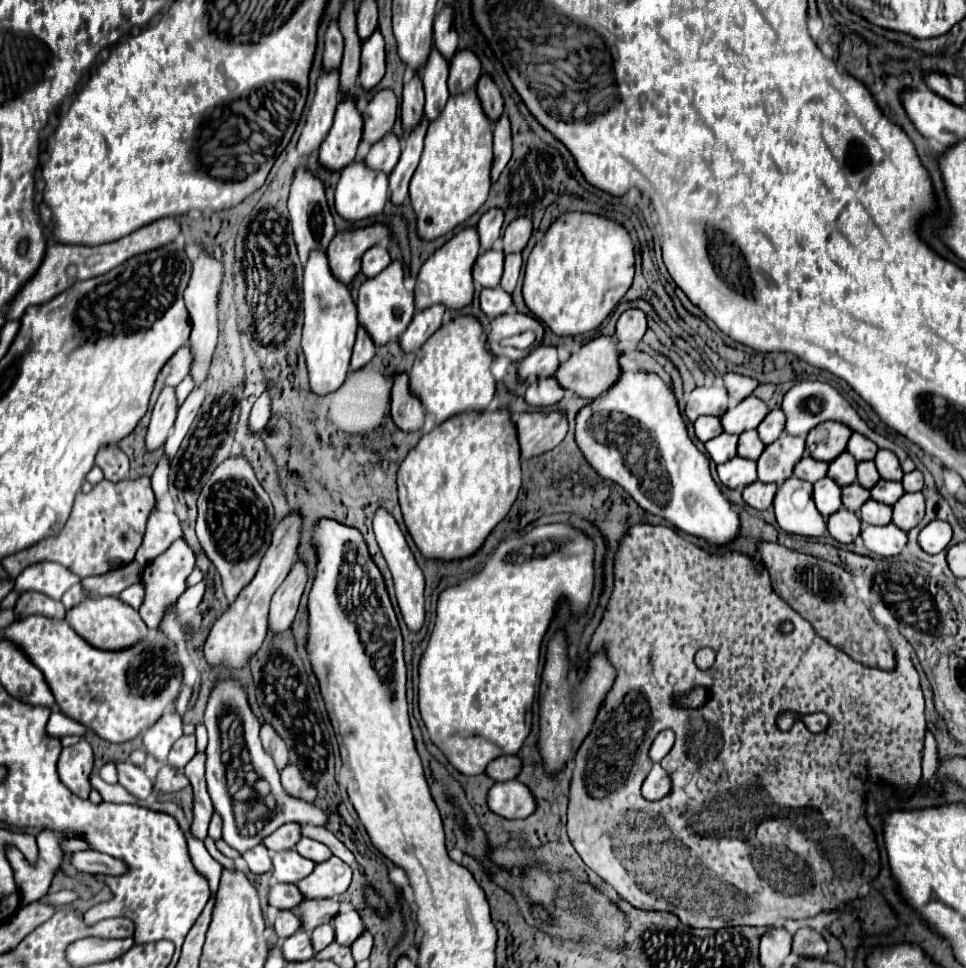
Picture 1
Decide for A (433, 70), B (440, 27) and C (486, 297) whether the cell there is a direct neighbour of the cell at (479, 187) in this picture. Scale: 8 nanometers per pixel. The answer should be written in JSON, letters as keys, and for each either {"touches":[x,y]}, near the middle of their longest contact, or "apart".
{"A":{"touches":[442,110]},"B":"apart","C":"apart"}

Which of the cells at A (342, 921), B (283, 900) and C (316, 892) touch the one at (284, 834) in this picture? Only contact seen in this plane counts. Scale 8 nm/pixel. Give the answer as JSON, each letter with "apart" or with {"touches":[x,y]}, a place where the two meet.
{"A":"apart","B":"apart","C":"apart"}

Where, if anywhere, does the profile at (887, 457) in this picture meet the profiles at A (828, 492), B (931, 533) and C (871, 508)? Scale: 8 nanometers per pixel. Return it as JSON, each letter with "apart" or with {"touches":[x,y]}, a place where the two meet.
{"A":"apart","B":"apart","C":"apart"}

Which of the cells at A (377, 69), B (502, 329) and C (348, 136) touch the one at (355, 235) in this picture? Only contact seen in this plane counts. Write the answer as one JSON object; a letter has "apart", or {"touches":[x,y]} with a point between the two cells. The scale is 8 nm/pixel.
{"A":"apart","B":"apart","C":"apart"}

